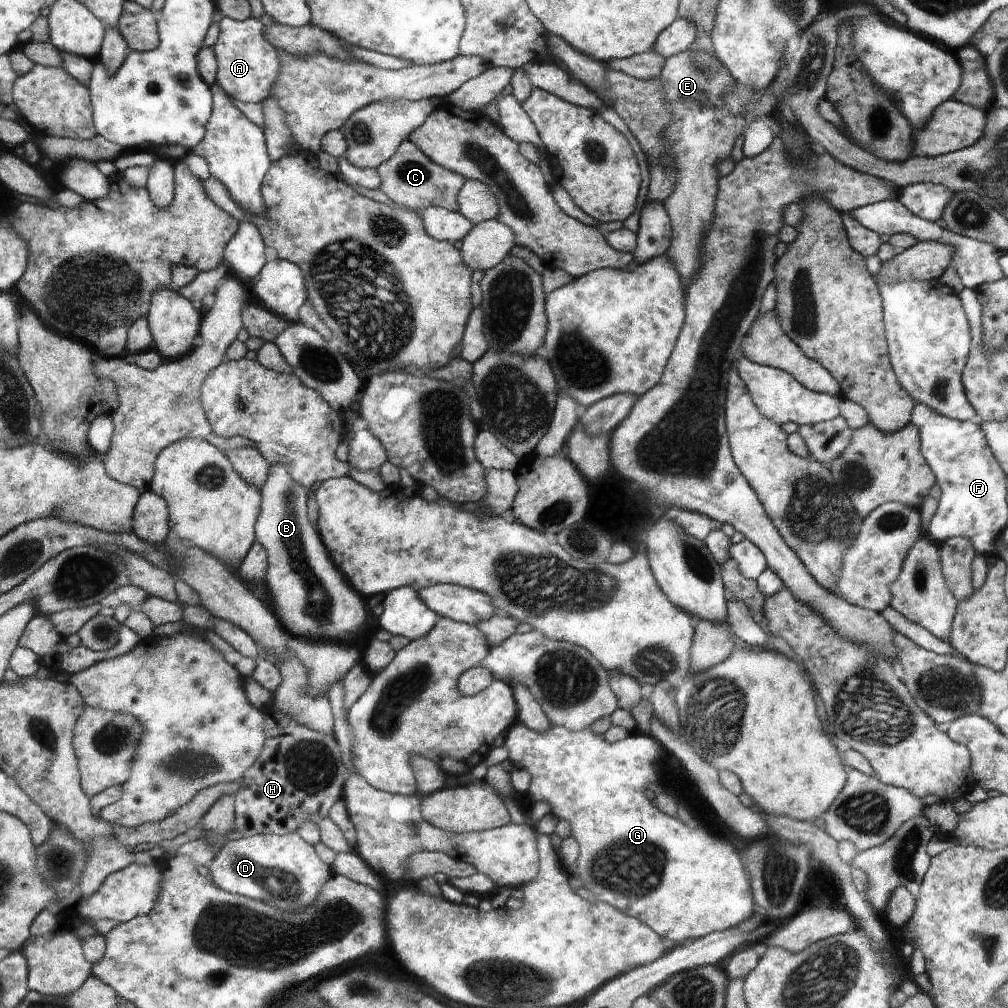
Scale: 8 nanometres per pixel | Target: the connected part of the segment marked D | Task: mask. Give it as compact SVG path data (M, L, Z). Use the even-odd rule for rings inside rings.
M296 832L252 835L228 841L215 851L215 857L206 867L211 881L221 889L264 901L284 912L301 911L315 903L323 884L330 878L330 868Z

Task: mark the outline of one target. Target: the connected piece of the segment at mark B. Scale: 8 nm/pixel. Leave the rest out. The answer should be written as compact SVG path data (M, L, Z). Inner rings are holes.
M282 463L269 465L266 480L261 488L263 490L262 506L255 526L255 535L256 541L267 552L265 587L270 598L268 606L278 616L282 627L286 628L293 638L304 637L348 642L348 640L360 636L366 608L364 608L360 596L356 594L356 590L344 582L342 574L336 570L337 566L334 566L334 561L330 560L324 544L320 542L318 532L312 528L307 513L308 490L292 478L287 466Z

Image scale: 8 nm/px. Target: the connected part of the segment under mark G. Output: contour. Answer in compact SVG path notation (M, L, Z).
M516 723L514 728L510 727L505 734L504 748L509 754L509 760L514 764L515 768L526 770L532 774L530 789L525 793L528 794L534 804L539 800L546 800L550 805L551 811L555 817L568 820L572 824L572 836L576 838L576 842L580 844L580 856L578 864L574 867L574 877L582 881L583 887L592 892L596 901L607 902L613 904L616 908L625 912L625 915L632 915L642 923L647 924L651 929L656 928L656 931L671 947L681 945L686 940L696 940L702 938L710 932L718 932L718 930L726 930L729 927L734 927L746 919L754 915L753 892L750 892L750 884L746 880L746 870L738 858L738 850L734 848L734 844L730 844L726 838L722 836L712 836L708 834L705 827L696 823L685 824L677 816L668 816L660 809L654 808L648 800L648 796L644 794L644 788L648 782L658 784L662 783L658 780L658 773L654 766L658 765L659 761L664 760L665 752L660 745L660 742L654 738L652 734L642 734L638 732L630 732L628 736L617 741L608 741L603 734L594 733L591 727L583 728L579 731L569 731L562 725L552 725L547 731L530 730L524 723Z

